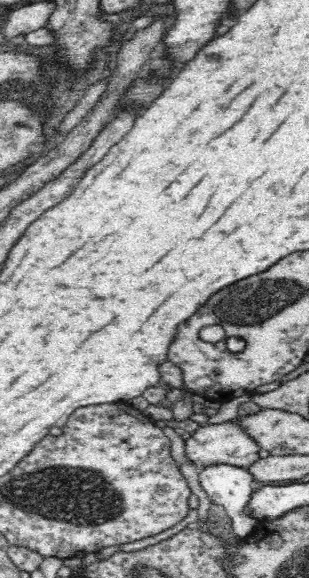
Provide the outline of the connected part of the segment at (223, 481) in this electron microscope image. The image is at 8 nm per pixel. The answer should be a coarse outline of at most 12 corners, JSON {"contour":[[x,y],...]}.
{"contour":[[217,463],[199,470],[210,502],[221,505],[235,535],[258,521],[244,510],[254,493],[248,468]]}

